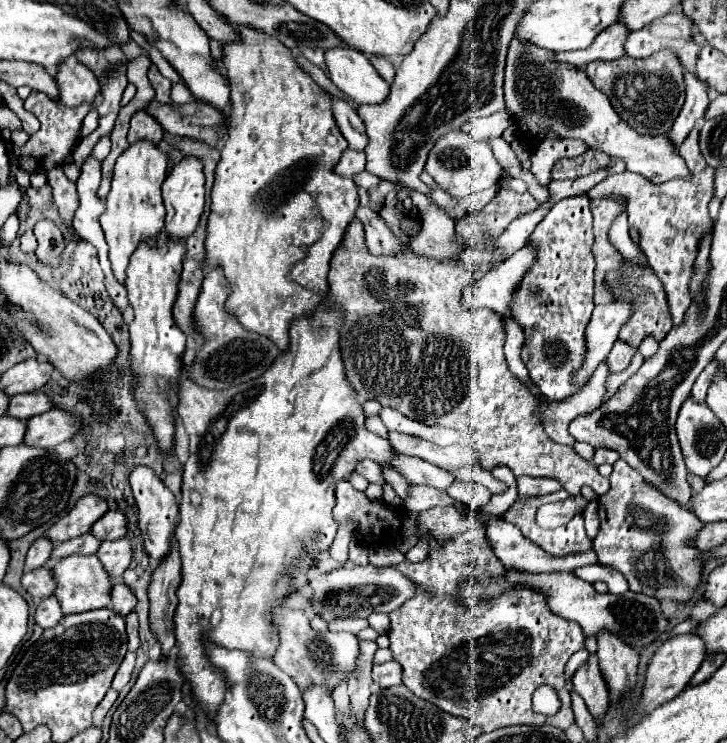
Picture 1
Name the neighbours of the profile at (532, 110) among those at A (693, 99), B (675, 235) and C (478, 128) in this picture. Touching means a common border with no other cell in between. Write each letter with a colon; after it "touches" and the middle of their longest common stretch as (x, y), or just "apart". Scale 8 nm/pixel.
A: touches (670, 141)
B: touches (667, 180)
C: touches (511, 114)

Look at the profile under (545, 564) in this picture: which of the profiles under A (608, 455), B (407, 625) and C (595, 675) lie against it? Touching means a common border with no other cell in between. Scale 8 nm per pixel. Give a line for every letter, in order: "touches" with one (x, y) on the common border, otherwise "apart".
A: apart
B: touches (490, 547)
C: apart

